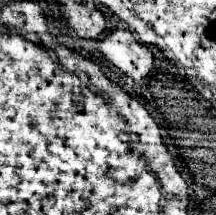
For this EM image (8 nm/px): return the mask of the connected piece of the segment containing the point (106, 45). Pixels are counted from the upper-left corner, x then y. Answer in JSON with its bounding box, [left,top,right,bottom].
[96,30,154,80]

